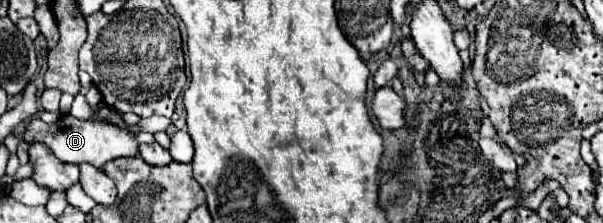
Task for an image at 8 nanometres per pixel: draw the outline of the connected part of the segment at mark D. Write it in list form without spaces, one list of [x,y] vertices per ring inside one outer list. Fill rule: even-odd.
[[[60,115],[60,119],[52,125],[44,123],[40,117],[32,117],[26,125],[23,139],[27,143],[40,141],[48,145],[48,149],[64,163],[90,163],[94,167],[102,167],[104,163],[112,159],[138,155],[138,143],[134,141],[134,133],[118,129],[114,125],[106,125],[106,123],[76,119],[72,115]]]

